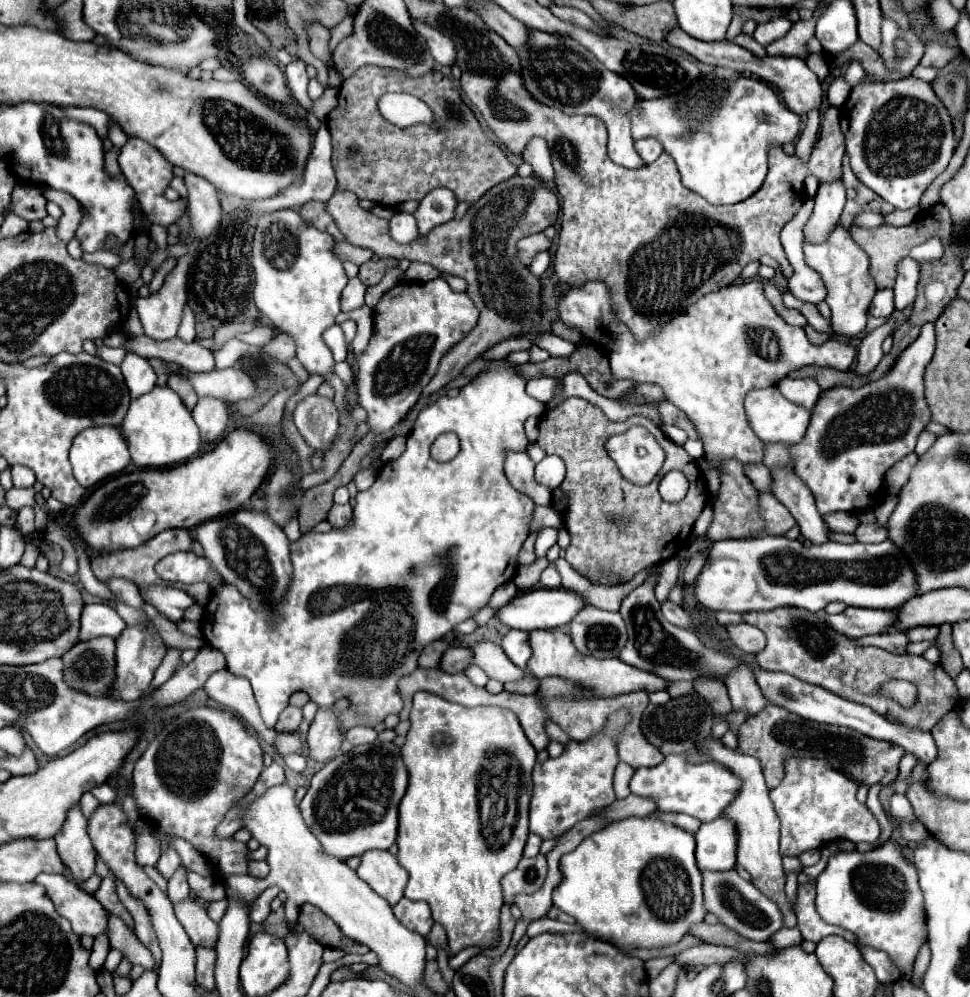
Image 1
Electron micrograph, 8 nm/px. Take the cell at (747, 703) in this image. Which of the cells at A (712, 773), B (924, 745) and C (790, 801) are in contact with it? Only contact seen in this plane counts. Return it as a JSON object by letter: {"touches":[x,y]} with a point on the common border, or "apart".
{"A":"apart","B":{"touches":[757,684]},"C":"apart"}

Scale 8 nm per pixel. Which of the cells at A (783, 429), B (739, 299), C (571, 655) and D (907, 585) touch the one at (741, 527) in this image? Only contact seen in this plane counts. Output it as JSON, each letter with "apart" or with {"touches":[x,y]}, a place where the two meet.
{"A":"apart","B":{"touches":[728,458]},"C":"apart","D":{"touches":[734,538]}}

